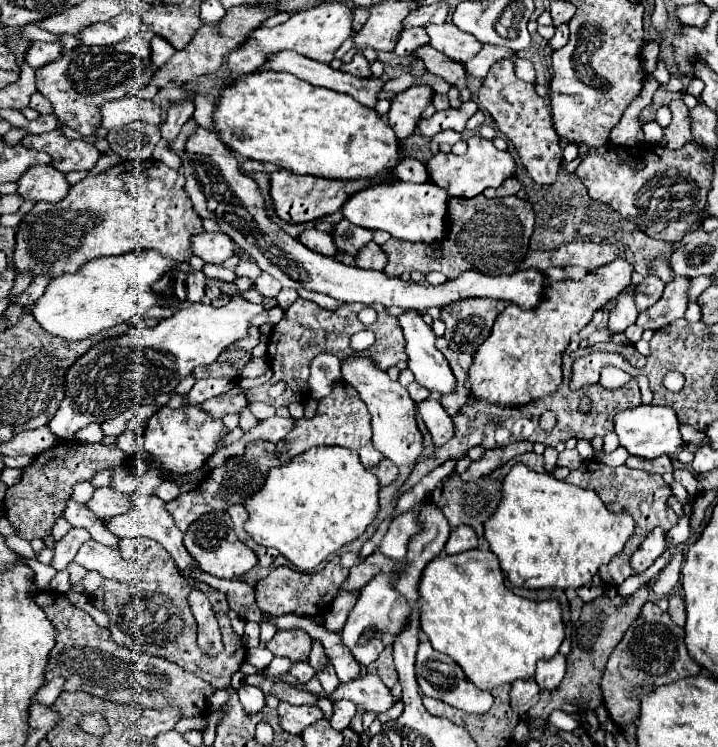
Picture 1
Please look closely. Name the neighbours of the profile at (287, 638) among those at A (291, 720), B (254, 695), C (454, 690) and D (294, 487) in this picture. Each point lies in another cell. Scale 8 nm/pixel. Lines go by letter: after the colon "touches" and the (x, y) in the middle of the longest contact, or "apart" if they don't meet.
A: apart
B: apart
C: apart
D: apart

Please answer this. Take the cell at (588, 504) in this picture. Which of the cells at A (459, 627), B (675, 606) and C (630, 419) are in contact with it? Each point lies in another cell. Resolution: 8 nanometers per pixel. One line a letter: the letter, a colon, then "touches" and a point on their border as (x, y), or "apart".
A: touches (498, 561)
B: apart
C: apart

